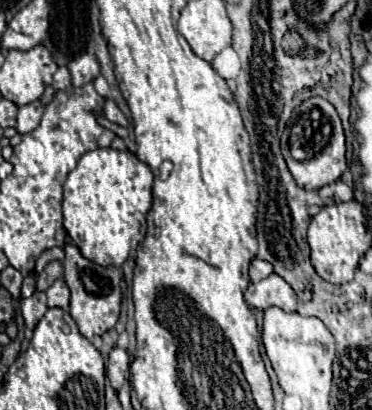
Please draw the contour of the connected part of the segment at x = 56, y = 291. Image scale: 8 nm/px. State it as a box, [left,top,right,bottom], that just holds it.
[48,279,70,309]

